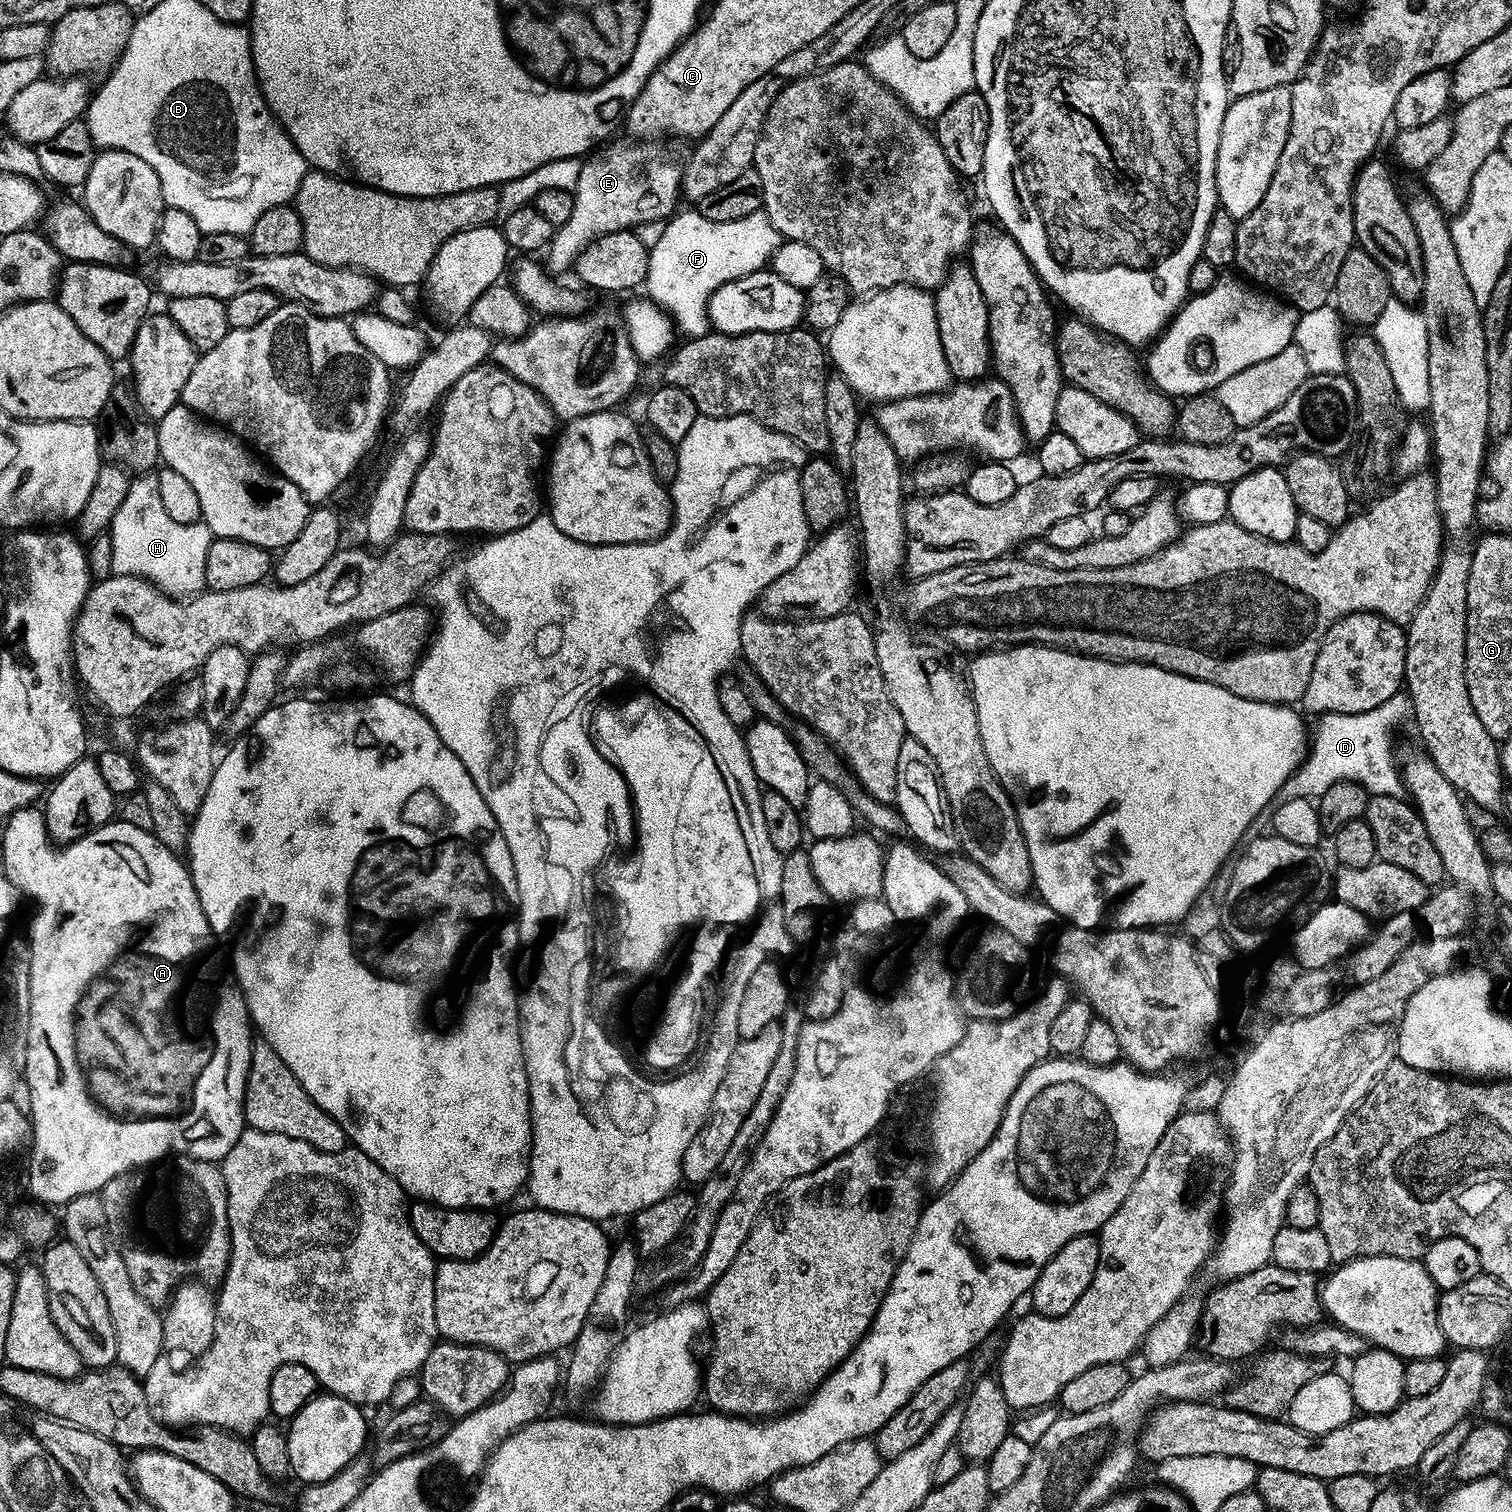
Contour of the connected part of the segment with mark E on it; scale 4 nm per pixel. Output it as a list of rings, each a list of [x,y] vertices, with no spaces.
[[[627,139],[621,144],[609,143],[604,146],[609,148],[601,147],[593,151],[581,163],[578,182],[572,192],[574,210],[570,213],[570,222],[555,229],[552,243],[546,249],[546,268],[549,273],[559,274],[567,268],[569,271],[575,265],[580,251],[599,236],[635,230],[655,220],[667,221],[677,211],[676,199],[679,201],[682,196],[681,161],[676,161],[671,150],[664,145],[667,143],[659,139]]]

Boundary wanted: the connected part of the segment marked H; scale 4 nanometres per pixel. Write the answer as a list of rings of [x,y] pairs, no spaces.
[[[155,474],[131,481],[126,498],[114,514],[110,535],[115,575],[140,576],[173,598],[191,598],[204,588],[206,550],[212,545],[212,532],[203,522],[183,524],[166,514],[162,498],[158,498]]]

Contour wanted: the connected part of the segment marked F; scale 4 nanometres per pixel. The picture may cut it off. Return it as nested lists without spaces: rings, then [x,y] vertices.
[[[763,209],[734,222],[712,222],[697,210],[682,210],[665,223],[661,238],[649,249],[644,288],[649,292],[649,299],[671,316],[683,337],[704,336],[712,328],[708,301],[714,291],[730,281],[763,269],[781,243],[782,237]]]

